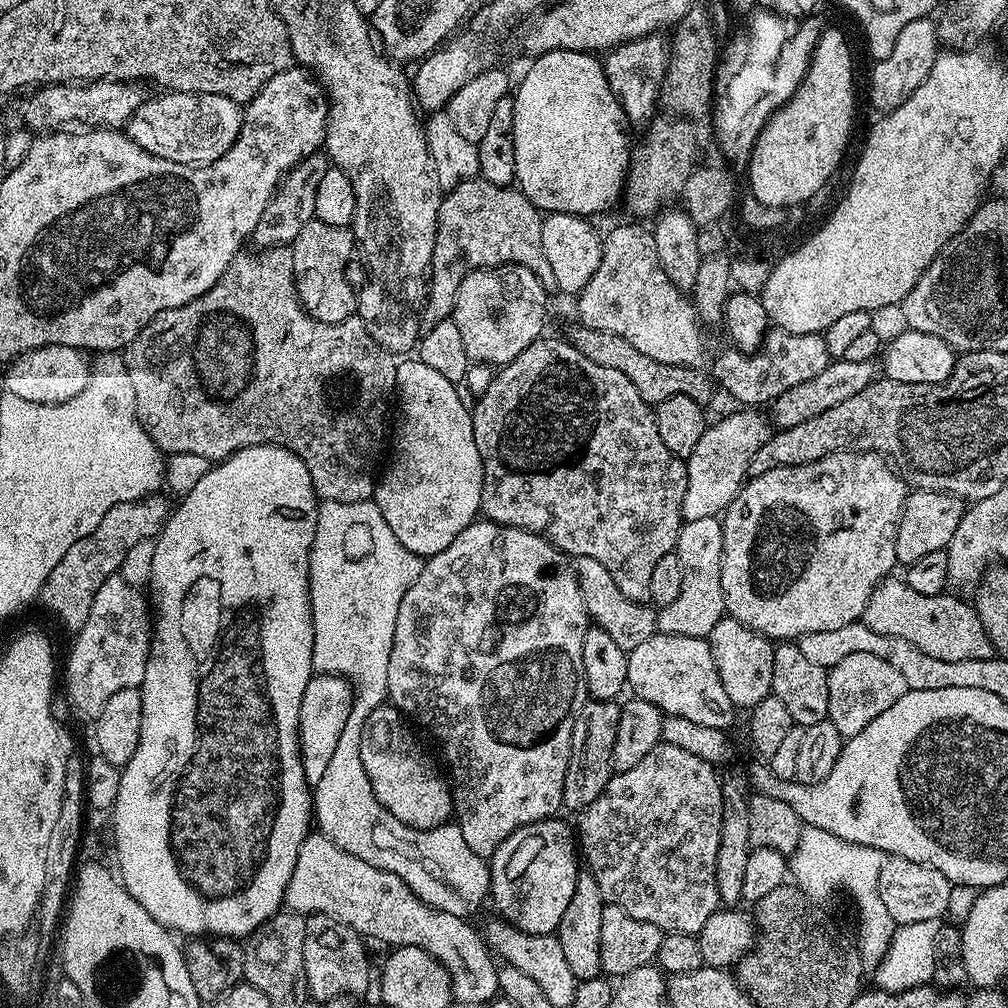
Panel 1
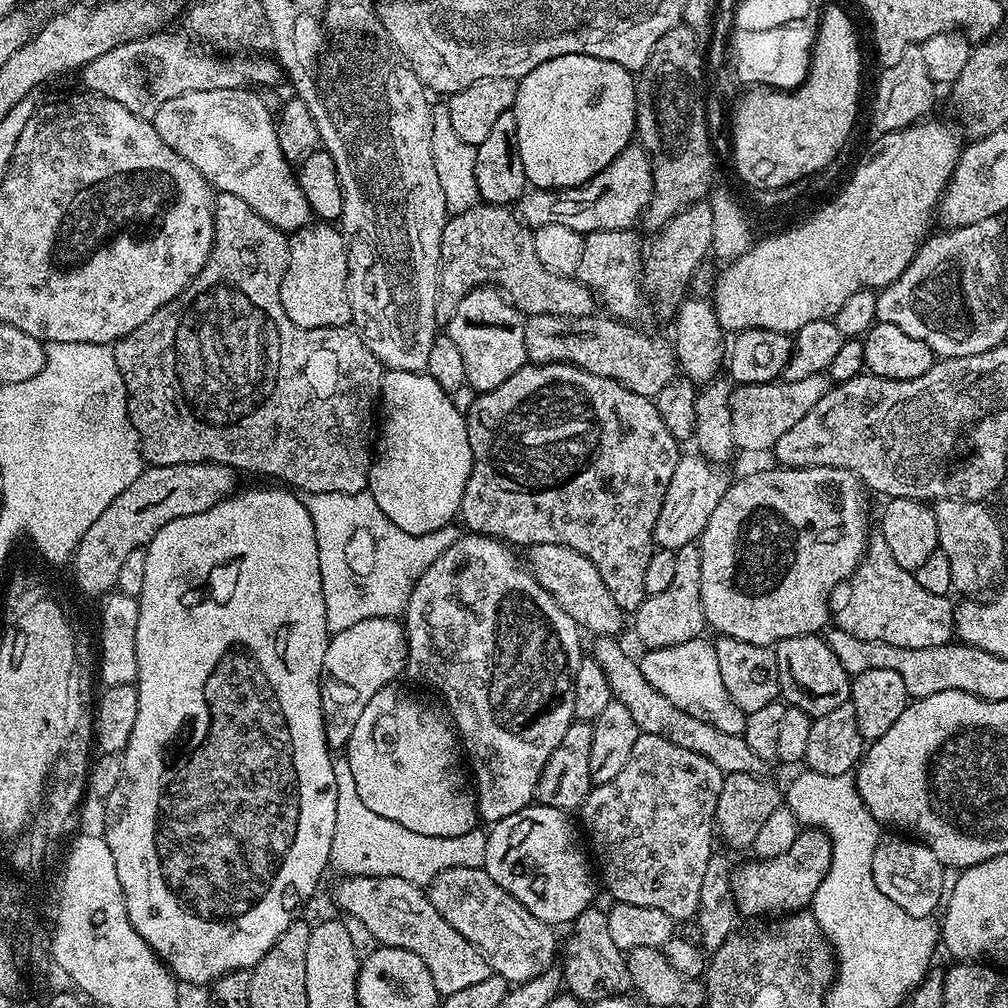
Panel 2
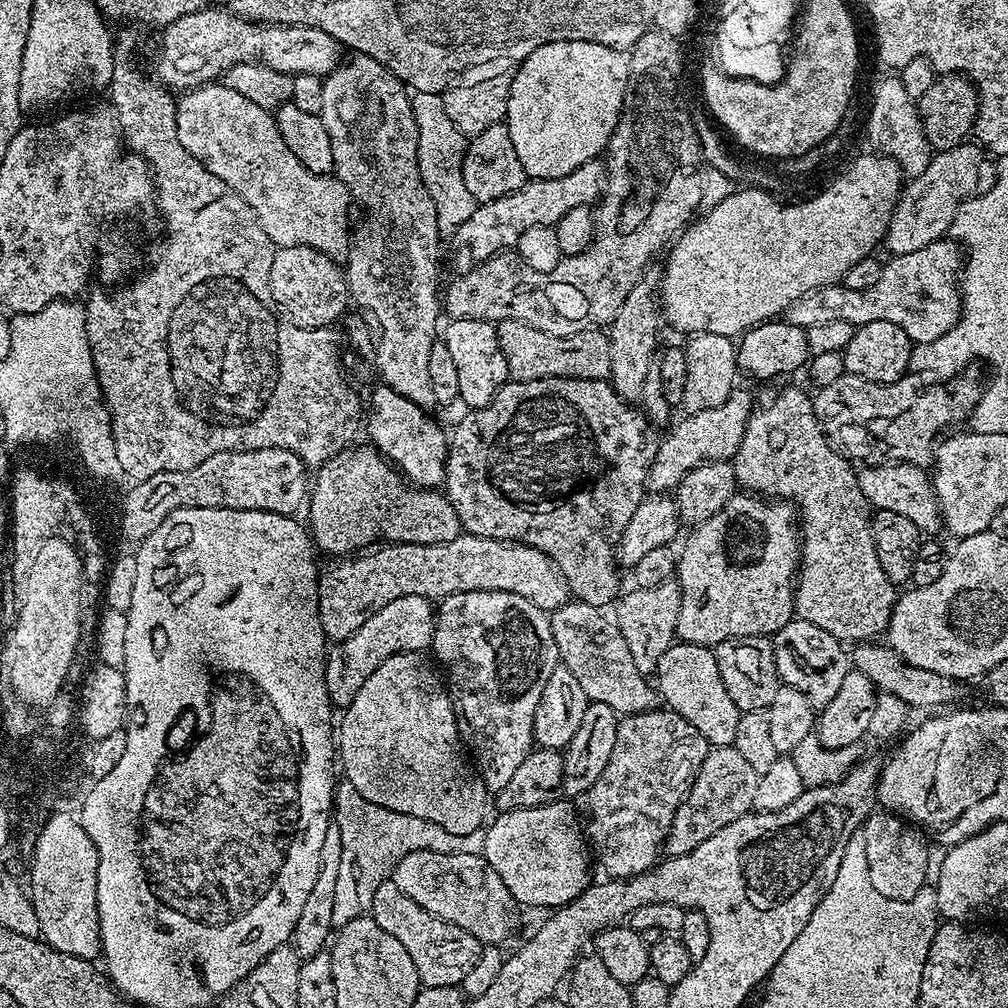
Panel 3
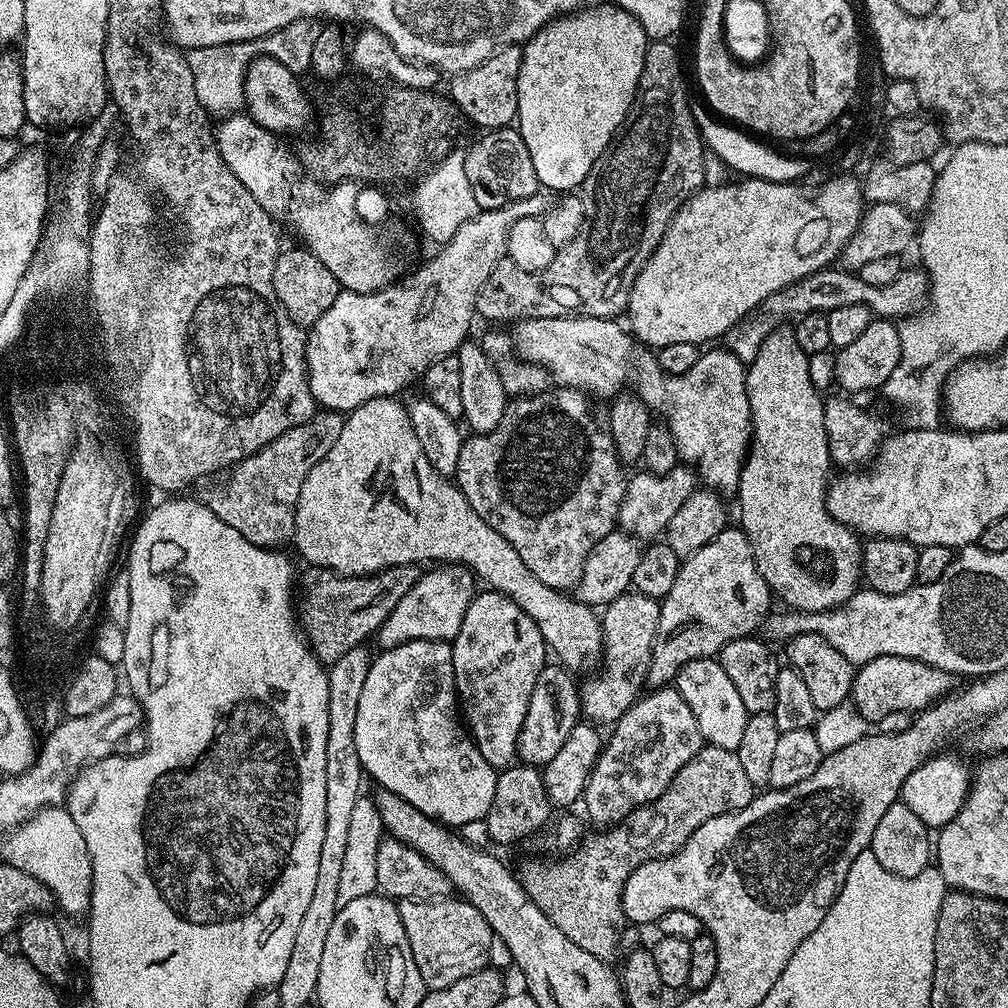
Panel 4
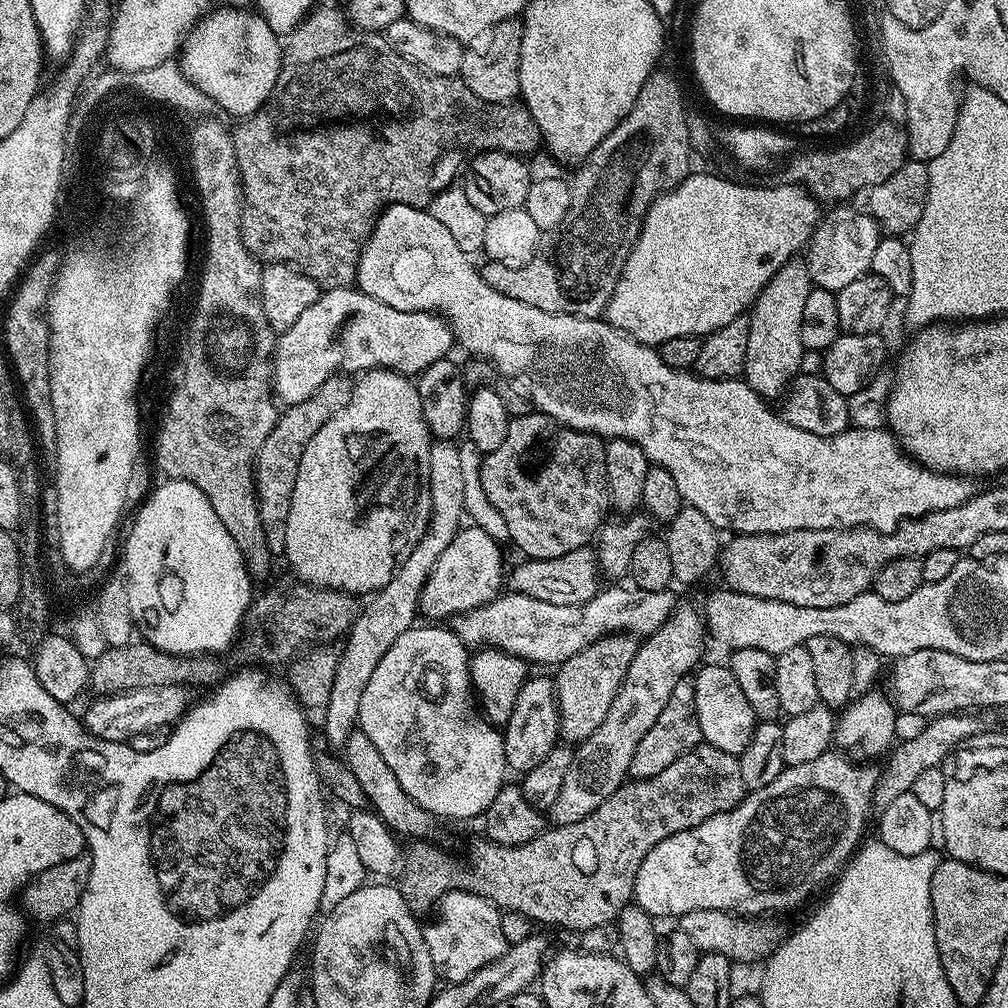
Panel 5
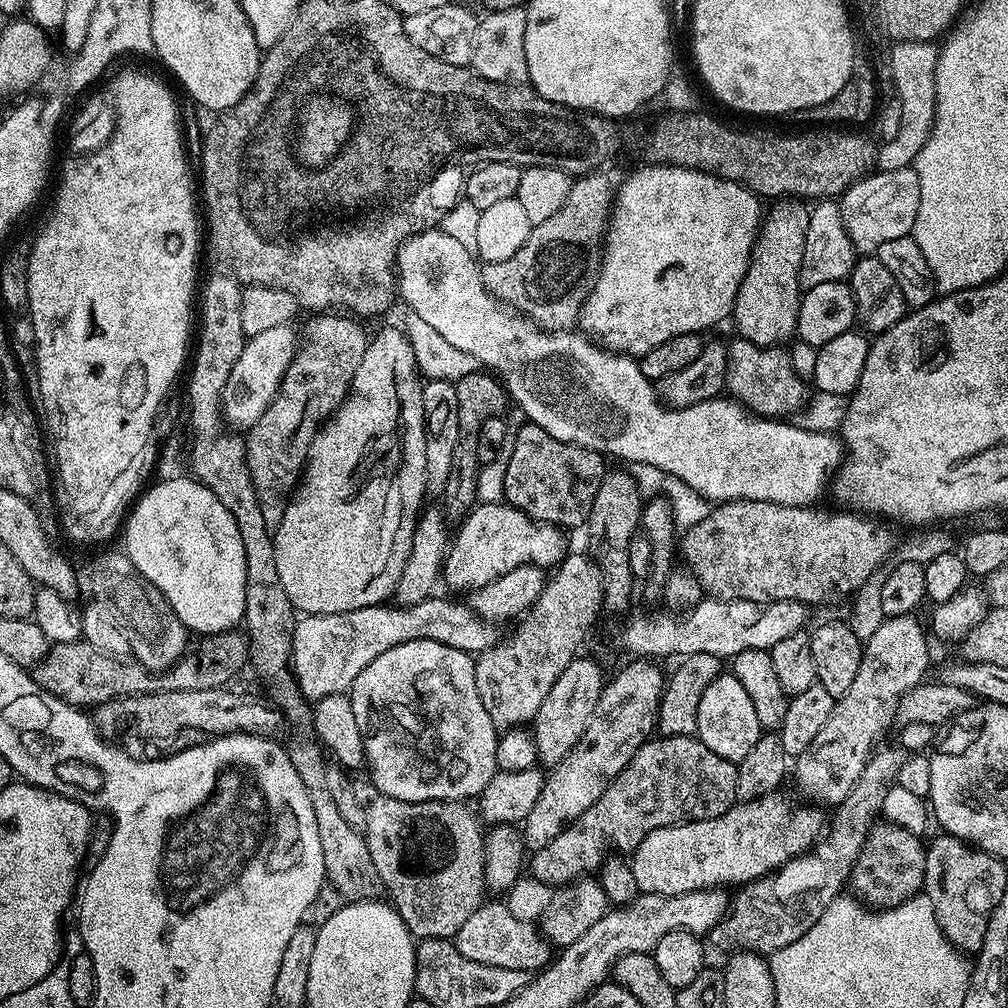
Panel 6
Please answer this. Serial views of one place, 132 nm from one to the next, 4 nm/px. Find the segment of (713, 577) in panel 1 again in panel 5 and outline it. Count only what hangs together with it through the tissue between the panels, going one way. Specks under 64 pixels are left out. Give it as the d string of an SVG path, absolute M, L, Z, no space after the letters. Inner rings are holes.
M609 634L586 646L586 650L578 650L574 658L555 669L560 734L569 745L579 746L586 738L590 738L590 734L594 734L594 730L598 730L598 726L602 726L602 722L606 722L610 704L614 702L626 678L626 670L630 670L630 662L634 662L637 647L637 637L631 634Z

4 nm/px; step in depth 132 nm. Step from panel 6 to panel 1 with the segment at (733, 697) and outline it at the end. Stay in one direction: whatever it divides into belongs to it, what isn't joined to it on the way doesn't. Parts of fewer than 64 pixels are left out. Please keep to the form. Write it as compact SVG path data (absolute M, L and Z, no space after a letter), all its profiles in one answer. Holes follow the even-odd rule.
M661 631L646 638L646 642L634 646L634 650L628 653L628 688L635 699L650 702L669 716L690 718L690 722L699 722L701 726L728 730L738 715L736 705L730 702L726 689L722 687L722 678L718 678L718 666L714 666L714 654L710 654L710 646L705 638L675 636Z

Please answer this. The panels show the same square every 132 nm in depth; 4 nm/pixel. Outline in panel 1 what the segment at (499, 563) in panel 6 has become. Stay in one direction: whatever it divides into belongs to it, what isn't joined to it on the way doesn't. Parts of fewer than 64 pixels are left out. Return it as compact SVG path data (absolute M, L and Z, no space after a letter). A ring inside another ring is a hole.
M316 674L306 686L300 711L300 757L309 785L322 782L322 774L326 774L330 757L334 755L338 740L342 738L342 730L352 713L353 699L353 685L343 676Z

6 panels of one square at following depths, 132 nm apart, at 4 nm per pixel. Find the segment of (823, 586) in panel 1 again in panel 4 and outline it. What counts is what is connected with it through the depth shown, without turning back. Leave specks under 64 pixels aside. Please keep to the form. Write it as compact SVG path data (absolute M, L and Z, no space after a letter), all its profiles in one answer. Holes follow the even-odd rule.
M739 526L723 528L702 550L681 563L670 594L659 601L660 621L647 687L655 690L671 685L686 662L715 657L730 642L753 635L755 628L765 623L771 600L774 593L758 574L748 535Z

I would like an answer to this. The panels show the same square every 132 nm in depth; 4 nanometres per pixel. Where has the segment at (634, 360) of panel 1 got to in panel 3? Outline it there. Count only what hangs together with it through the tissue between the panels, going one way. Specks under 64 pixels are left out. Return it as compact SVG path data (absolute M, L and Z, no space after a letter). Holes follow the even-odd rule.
M501 320L496 324L496 333L506 354L508 375L512 380L534 382L546 378L578 378L579 380L608 380L612 374L612 358L608 333L587 328L584 332L569 336L546 334L526 322Z

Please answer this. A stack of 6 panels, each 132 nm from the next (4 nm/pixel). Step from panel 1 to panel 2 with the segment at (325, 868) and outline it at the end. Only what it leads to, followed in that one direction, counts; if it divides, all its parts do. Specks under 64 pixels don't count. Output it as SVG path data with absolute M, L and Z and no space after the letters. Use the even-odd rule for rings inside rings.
M407 875L352 876L341 879L341 884L336 888L336 904L345 912L345 917L357 920L369 929L370 934L374 934L377 945L401 948L410 950L410 954L418 954L418 958L426 962L426 970L430 970L430 978L434 978L434 986L440 991L441 997L458 994L458 990L466 990L466 986L475 986L482 982L482 978L490 974L488 959L474 945L466 942L466 938L462 938L462 934L458 934L458 930L454 930L454 926L450 926L450 922L446 922L446 918L442 918L438 910L434 910L427 891L423 887L415 888L408 879Z

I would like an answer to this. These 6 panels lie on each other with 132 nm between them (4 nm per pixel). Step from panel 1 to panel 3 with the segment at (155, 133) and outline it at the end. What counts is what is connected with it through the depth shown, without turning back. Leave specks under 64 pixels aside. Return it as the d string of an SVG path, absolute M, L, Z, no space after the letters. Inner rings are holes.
M213 82L203 84L201 88L185 91L179 97L176 105L176 125L178 126L178 140L182 142L182 146L186 146L186 150L190 150L190 154L194 154L194 158L198 158L198 162L202 162L202 166L206 166L206 170L210 170L210 174L218 174L218 178L222 178L222 182L226 182L226 186L230 186L251 206L254 214L258 218L258 222L262 226L262 230L266 230L266 234L272 239L273 244L277 248L285 248L286 246L310 246L337 262L343 261L349 255L348 204L350 193L347 186L341 180L336 179L335 175L319 176L310 170L306 170L306 166L302 166L302 162L298 162L298 158L294 158L294 150L290 150L290 146L286 146L286 142L276 125L276 117L269 109L258 106L257 102L250 101L245 95L240 94L237 90L228 88L223 82Z

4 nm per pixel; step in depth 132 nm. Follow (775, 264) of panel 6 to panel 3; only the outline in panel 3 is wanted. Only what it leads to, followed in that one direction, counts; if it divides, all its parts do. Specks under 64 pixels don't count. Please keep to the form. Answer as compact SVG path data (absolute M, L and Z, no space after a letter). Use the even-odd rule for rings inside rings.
M784 388L765 408L757 407L753 411L742 446L738 446L734 457L736 483L749 493L787 500L798 509L802 551L794 585L795 615L806 622L814 622L814 626L826 630L826 634L834 634L841 642L872 642L879 637L876 636L879 632L880 635L887 633L892 611L896 608L898 588L886 576L878 560L878 546L872 533L874 509L866 494L862 494L857 469L852 468L853 461L837 451L825 436L812 402L813 397L807 396L802 389Z

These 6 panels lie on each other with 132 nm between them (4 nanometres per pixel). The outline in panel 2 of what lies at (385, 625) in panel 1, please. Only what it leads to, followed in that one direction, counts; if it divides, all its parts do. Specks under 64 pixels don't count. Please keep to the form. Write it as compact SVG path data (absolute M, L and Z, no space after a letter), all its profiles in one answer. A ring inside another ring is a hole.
M366 490L358 494L309 492L306 503L318 542L318 570L322 574L326 622L332 634L366 622L366 618L399 617L414 581L458 538L452 526L421 536L398 530ZM340 758L335 761L334 782L338 794L338 810L334 822L334 839L331 842L329 863L333 869L337 868L338 871L342 872L341 875L347 877L403 876L411 873L411 868L416 872L421 871L420 873L423 873L426 868L426 872L435 872L437 875L444 870L450 870L451 867L483 868L484 859L486 858L486 842L488 841L488 832L483 827L477 826L461 836L423 836L422 834L414 834L414 830L406 830L406 826L398 826L398 822L392 822L379 814L374 814L373 810L370 810L362 802L347 759ZM424 848L428 848L428 862L425 864Z

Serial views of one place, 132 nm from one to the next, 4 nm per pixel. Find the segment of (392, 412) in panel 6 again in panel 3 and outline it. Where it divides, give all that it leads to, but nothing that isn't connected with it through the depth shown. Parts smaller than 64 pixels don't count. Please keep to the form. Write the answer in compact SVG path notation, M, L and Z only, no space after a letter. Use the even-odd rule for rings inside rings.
M360 447L339 452L315 473L306 513L310 535L321 553L329 552L332 556L340 556L336 558L344 558L384 541L442 544L461 535L458 514L443 491L409 482L400 469L375 447ZM569 602L551 613L552 633L563 667L578 678L593 704L610 706L624 716L655 709L657 689L653 685L651 688L649 677L643 676L638 666L634 666L634 654L630 654L630 646L626 638L622 638L615 619L608 617L607 620L604 615L601 609L579 602Z

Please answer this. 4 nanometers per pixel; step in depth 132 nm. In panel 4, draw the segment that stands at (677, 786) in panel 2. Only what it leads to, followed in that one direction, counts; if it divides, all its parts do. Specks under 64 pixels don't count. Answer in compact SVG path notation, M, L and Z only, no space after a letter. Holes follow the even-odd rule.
M665 686L641 695L636 704L630 706L630 710L626 710L626 714L622 714L622 718L616 721L611 732L612 737L609 740L607 737L598 762L590 774L582 801L582 808L588 811L589 818L596 826L618 824L635 808L657 800L668 789L670 782L674 782L678 770L682 770L682 766L686 766L686 762L690 762L690 758L694 758L694 754L698 754L706 744L704 736L698 730L694 710L690 710L686 698L682 698L675 686Z

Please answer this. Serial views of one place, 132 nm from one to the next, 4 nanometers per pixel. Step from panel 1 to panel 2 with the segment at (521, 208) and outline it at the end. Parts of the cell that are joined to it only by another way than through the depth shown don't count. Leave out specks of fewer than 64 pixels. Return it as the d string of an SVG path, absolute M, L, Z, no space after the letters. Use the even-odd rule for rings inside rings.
M483 202L475 204L470 210L466 210L457 216L449 215L444 222L444 229L442 230L442 239L440 240L440 291L439 295L444 296L449 300L449 305L455 306L457 302L462 299L470 290L475 288L483 288L485 286L495 286L505 293L507 299L511 300L521 312L528 316L537 316L538 314L554 314L555 316L591 316L594 308L592 308L592 300L594 301L594 293L589 288L580 283L579 280L570 276L559 276L550 270L546 270L546 266L542 266L542 262L538 262L538 253L534 250L534 238L532 237L533 229L529 228L519 215L511 207L503 204L485 204Z

